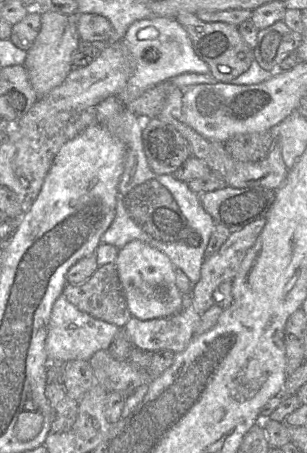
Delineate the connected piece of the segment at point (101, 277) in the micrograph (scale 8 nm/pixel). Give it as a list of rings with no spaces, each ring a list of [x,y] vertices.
[[[115,263],[100,266],[84,283],[66,283],[62,295],[92,317],[123,328],[131,314]]]

